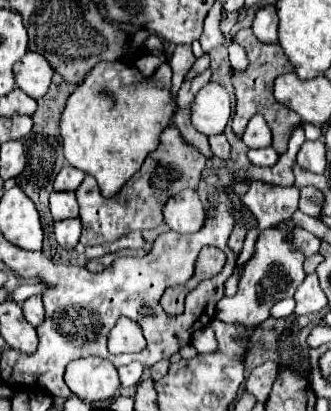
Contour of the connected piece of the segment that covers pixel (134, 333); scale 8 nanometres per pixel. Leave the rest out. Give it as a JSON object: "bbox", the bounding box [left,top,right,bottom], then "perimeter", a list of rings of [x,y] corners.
{"bbox":[110,316,142,353],"perimeter":[[[122,316],[110,331],[110,353],[136,353],[142,349],[142,331],[140,327]]]}

